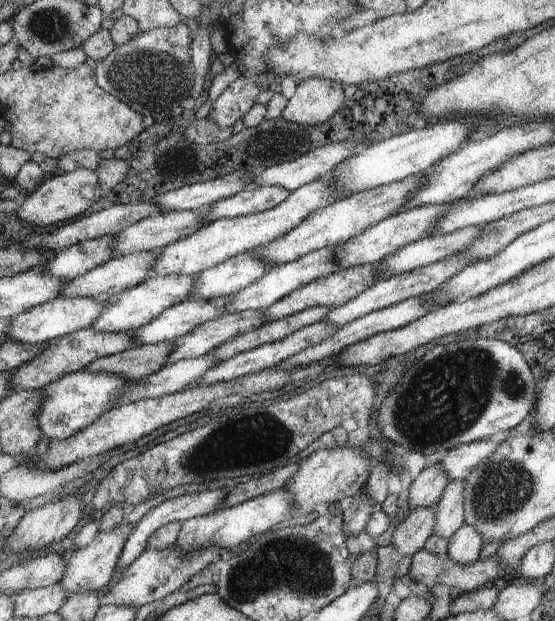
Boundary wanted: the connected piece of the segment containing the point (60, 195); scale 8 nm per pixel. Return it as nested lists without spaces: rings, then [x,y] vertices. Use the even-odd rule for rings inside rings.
[[[80,168],[73,172],[62,171],[46,177],[34,193],[27,194],[21,201],[17,214],[32,225],[50,227],[86,214],[100,197],[104,197],[104,192],[100,186],[100,178],[94,170]]]

